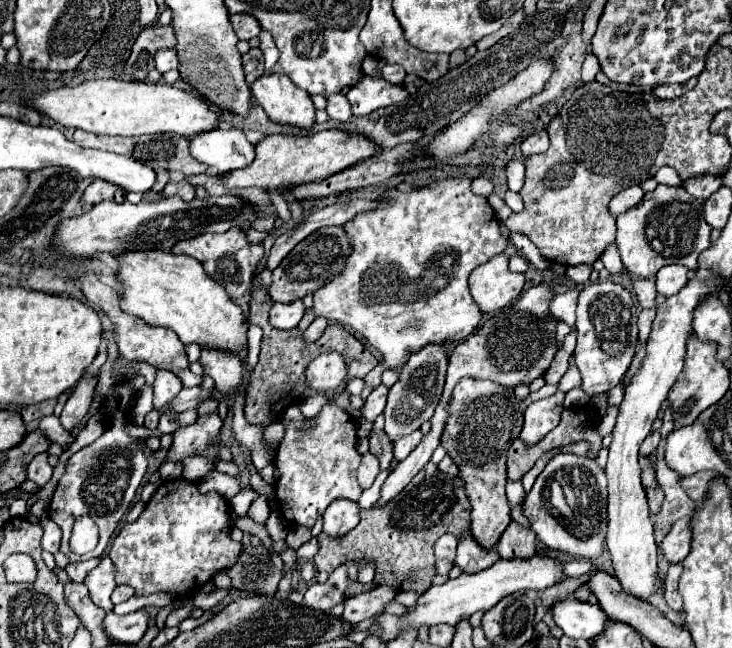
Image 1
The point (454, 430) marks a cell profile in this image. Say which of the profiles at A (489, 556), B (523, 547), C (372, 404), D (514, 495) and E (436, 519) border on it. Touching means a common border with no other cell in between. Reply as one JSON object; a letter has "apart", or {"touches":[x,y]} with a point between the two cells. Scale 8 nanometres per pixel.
{"A":{"touches":[478,543]},"B":{"touches":[501,534]},"C":"apart","D":{"touches":[505,494]},"E":{"touches":[468,500]}}

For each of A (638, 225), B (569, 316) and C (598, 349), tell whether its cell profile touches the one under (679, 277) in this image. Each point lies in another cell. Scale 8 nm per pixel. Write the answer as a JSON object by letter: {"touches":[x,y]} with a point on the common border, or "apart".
{"A":{"touches":[673,264]},"B":"apart","C":"apart"}

